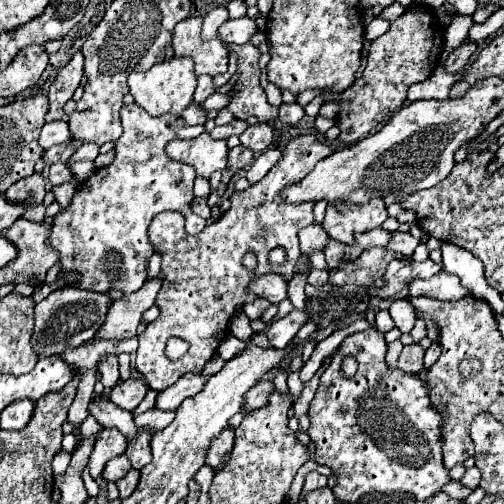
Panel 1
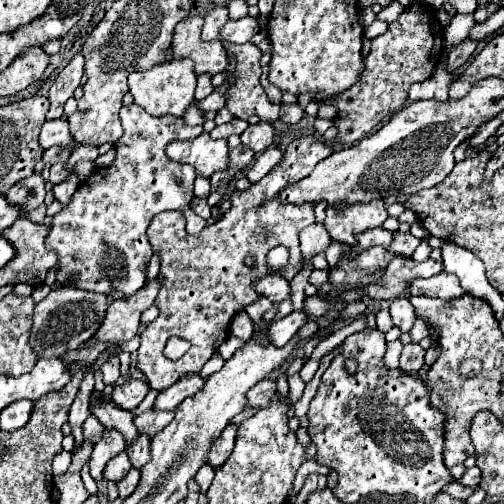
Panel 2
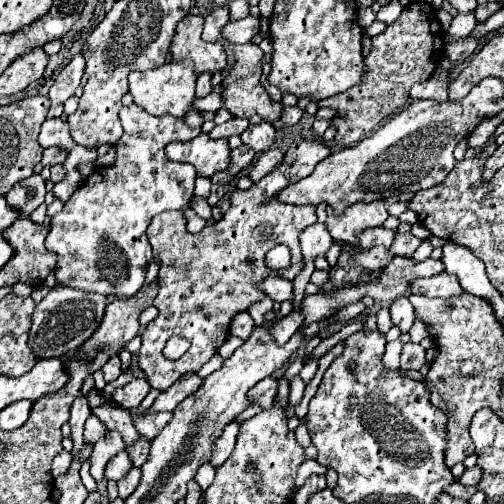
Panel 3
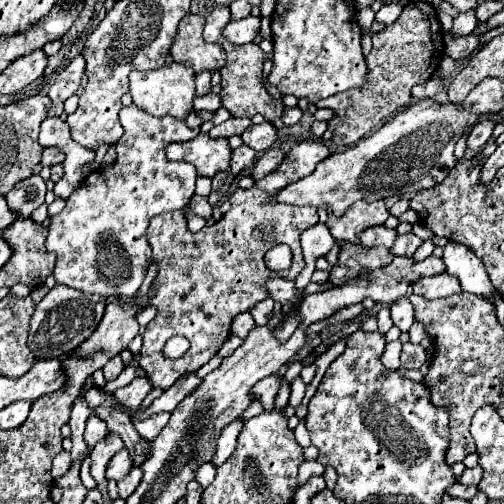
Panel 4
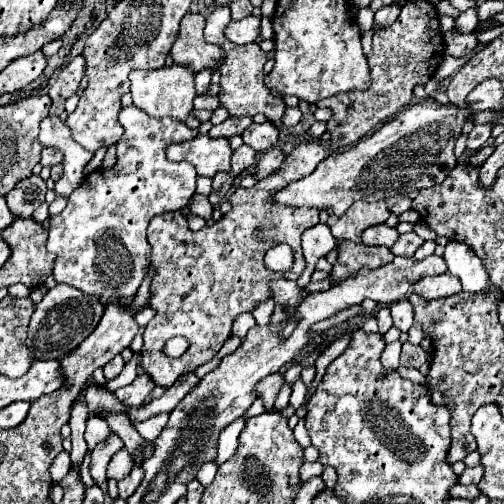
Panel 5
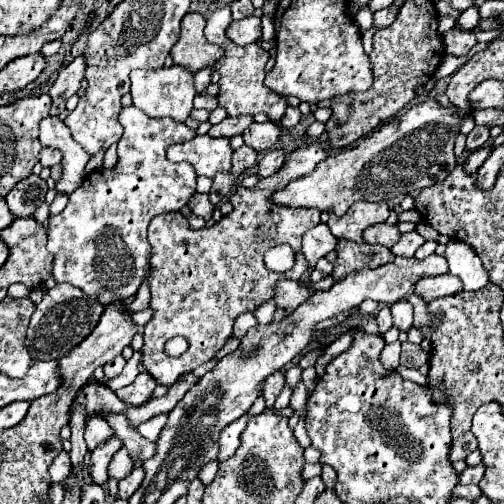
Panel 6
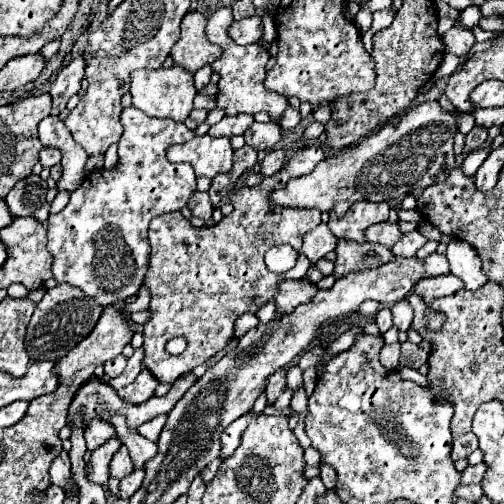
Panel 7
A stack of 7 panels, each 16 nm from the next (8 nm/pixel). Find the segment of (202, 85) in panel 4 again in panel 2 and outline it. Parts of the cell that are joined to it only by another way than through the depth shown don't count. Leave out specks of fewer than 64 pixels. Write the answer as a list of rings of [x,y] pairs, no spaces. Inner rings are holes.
[[[202,74],[198,76],[198,86],[196,86],[196,94],[194,94],[194,100],[200,102],[204,100],[208,94],[214,92],[214,86],[212,86],[212,78],[208,74]]]

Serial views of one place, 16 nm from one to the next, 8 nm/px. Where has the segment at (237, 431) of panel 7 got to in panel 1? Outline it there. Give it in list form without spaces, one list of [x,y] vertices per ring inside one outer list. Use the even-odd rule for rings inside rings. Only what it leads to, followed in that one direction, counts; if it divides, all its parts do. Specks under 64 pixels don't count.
[[[228,428],[222,430],[220,436],[212,442],[212,446],[210,446],[208,454],[206,454],[204,464],[206,466],[218,466],[222,462],[224,454],[232,450],[232,440],[234,440],[234,430],[228,430]]]

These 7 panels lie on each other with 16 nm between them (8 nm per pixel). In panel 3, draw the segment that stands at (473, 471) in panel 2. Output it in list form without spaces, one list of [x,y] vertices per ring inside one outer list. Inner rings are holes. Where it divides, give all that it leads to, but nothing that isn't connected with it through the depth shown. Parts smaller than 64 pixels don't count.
[[[474,466],[474,468],[464,472],[464,476],[460,478],[460,484],[464,484],[464,486],[478,486],[480,478],[482,478],[482,472],[480,472],[478,466]]]

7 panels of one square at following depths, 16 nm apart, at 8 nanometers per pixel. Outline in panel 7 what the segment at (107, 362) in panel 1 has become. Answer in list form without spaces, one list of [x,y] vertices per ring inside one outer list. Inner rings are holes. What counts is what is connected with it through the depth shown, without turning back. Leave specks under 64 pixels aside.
[[[120,354],[120,356],[112,358],[108,364],[104,364],[104,372],[108,378],[116,378],[124,370],[124,366],[126,366],[126,358]]]

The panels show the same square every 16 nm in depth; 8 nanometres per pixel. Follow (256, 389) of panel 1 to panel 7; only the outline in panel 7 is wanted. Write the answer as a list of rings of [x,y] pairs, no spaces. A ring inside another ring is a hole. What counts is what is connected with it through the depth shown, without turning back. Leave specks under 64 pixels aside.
[[[280,368],[280,372],[274,372],[272,376],[268,376],[268,382],[266,382],[266,388],[264,388],[268,406],[274,404],[274,400],[282,394],[284,386],[286,386],[286,370],[284,368]]]

